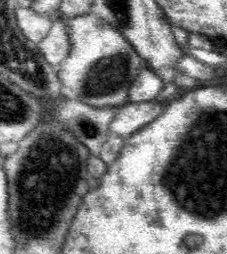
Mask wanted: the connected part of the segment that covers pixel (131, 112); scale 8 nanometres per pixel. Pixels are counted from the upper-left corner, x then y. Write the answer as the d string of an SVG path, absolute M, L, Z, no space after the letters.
M156 100L149 102L127 103L116 108L116 117L110 126L110 135L128 139L150 124L162 114L163 106Z

